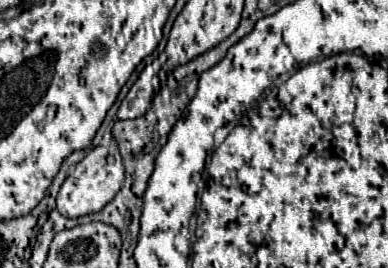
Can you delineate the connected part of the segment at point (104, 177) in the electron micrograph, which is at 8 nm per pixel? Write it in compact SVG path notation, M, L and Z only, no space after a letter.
M110 144L108 148L96 146L84 156L84 160L76 164L74 172L68 174L66 182L62 184L56 196L58 212L66 218L80 218L86 214L100 212L118 194L122 184L124 184L124 164L122 164L118 146L116 144Z

